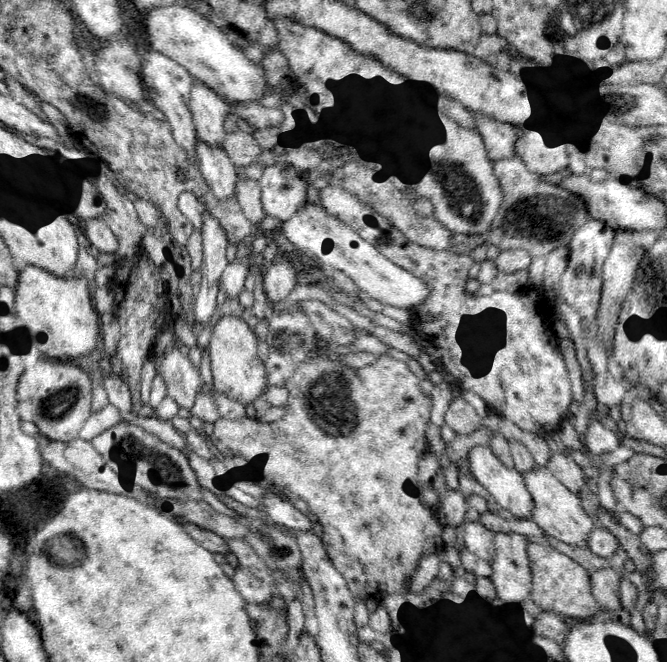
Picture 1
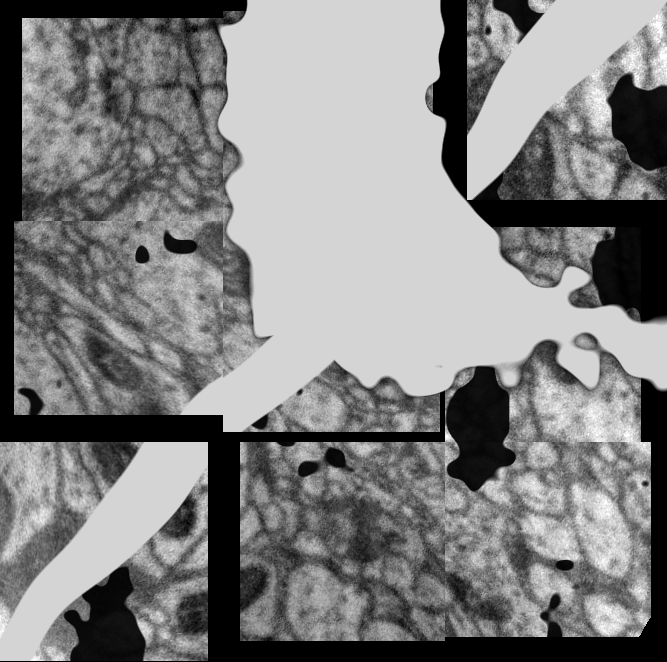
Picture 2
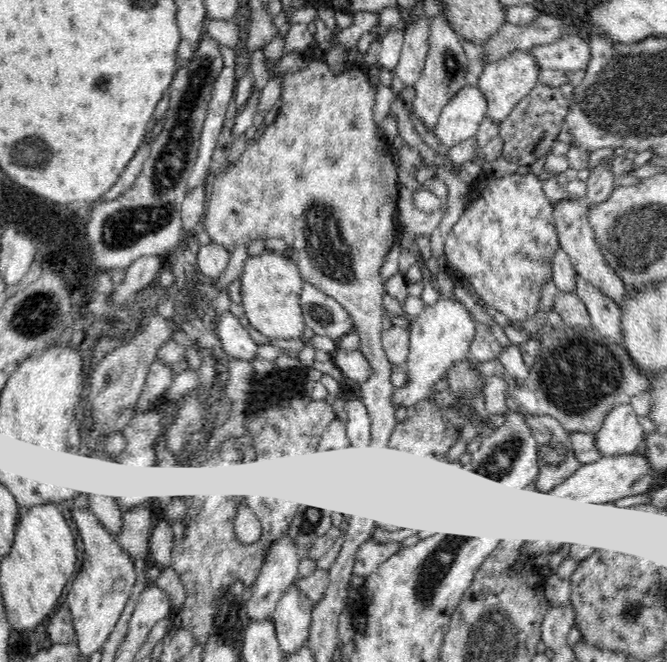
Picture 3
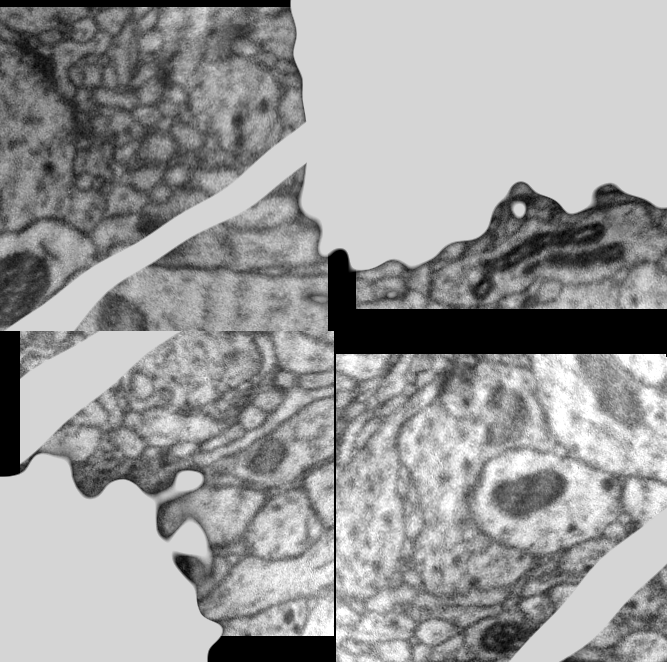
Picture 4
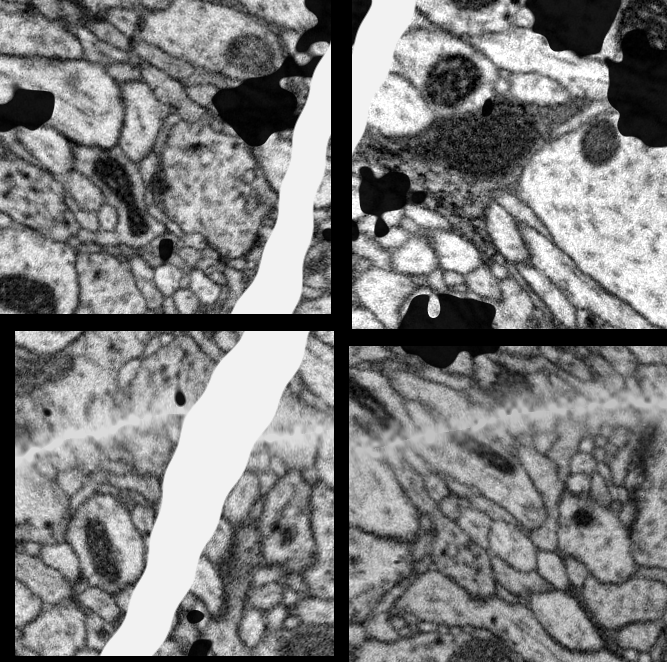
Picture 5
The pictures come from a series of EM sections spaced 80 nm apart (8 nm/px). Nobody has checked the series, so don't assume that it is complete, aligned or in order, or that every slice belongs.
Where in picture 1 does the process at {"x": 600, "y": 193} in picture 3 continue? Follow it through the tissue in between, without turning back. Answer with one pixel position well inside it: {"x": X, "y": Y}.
{"x": 647, "y": 424}

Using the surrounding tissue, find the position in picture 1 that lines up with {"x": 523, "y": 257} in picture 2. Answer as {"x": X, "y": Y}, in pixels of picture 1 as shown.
{"x": 494, "y": 166}

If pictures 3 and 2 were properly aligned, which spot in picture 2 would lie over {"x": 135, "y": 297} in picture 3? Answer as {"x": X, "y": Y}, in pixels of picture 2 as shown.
{"x": 277, "y": 496}

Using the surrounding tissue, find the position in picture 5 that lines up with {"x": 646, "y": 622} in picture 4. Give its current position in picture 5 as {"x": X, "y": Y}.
{"x": 48, "y": 173}

